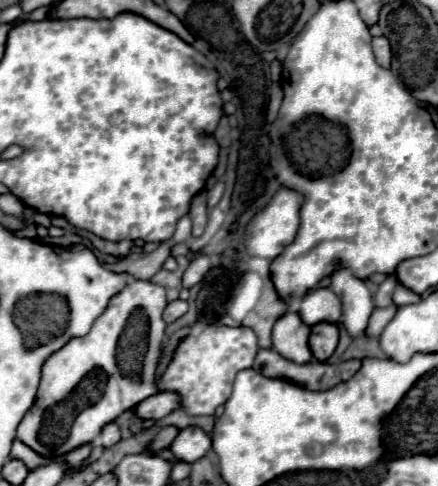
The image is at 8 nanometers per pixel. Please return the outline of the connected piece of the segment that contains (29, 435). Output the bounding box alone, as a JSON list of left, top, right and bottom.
[18,279,166,459]

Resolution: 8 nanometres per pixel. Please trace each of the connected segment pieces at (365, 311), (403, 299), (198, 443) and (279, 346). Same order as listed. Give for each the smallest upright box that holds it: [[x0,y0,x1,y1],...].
[[332,269,374,337],[394,285,422,307],[170,427,212,463],[272,313,312,363]]

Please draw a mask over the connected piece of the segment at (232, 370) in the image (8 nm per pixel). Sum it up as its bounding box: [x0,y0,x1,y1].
[160,325,258,415]

